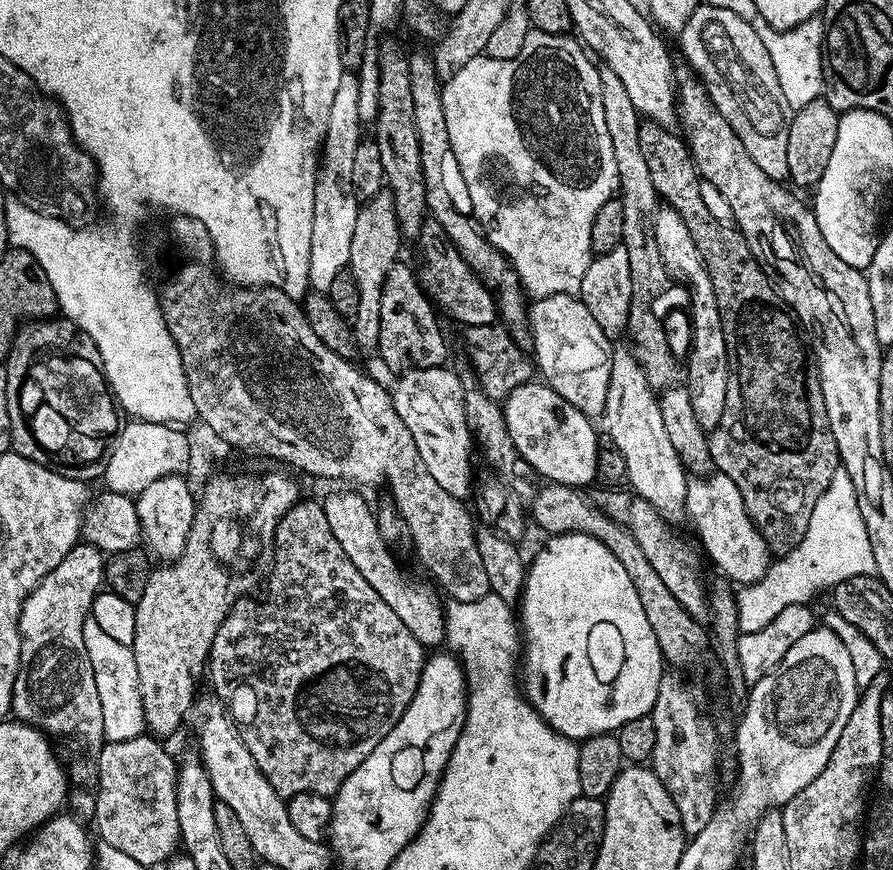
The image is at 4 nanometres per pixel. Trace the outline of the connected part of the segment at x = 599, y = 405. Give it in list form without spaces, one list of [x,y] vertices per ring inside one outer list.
[[[554,294],[531,301],[528,310],[528,327],[532,333],[531,351],[534,364],[542,375],[543,383],[550,385],[566,402],[582,410],[589,418],[603,413],[610,390],[613,341],[594,322],[590,310],[576,296]]]

